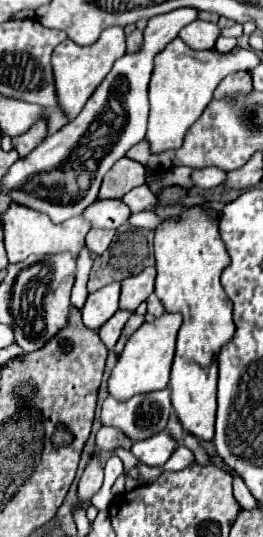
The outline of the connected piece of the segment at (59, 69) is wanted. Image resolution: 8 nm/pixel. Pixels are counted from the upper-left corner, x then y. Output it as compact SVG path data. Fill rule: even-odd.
M120 26L104 30L102 38L98 38L98 42L94 42L90 46L78 46L72 40L64 40L62 44L56 46L56 50L52 54L56 92L58 92L58 102L64 108L64 112L70 116L70 120L76 118L76 114L80 114L86 100L94 94L94 90L100 86L100 82L112 70L112 64L124 54L126 54L124 28L120 28Z

